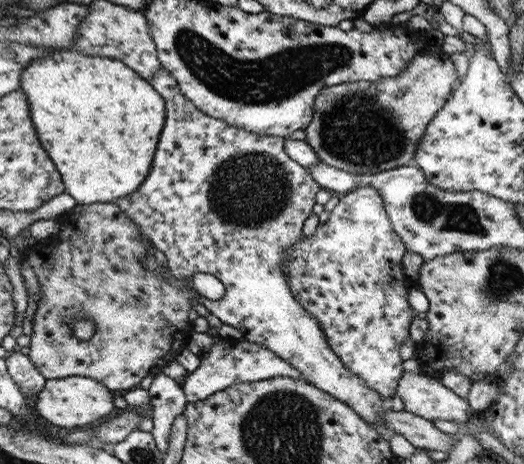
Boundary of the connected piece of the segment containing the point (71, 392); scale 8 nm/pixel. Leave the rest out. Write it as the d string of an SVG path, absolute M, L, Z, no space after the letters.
M67 376L66 378L45 380L45 385L36 394L35 410L52 426L59 428L80 427L101 420L114 410L111 391L88 377Z

